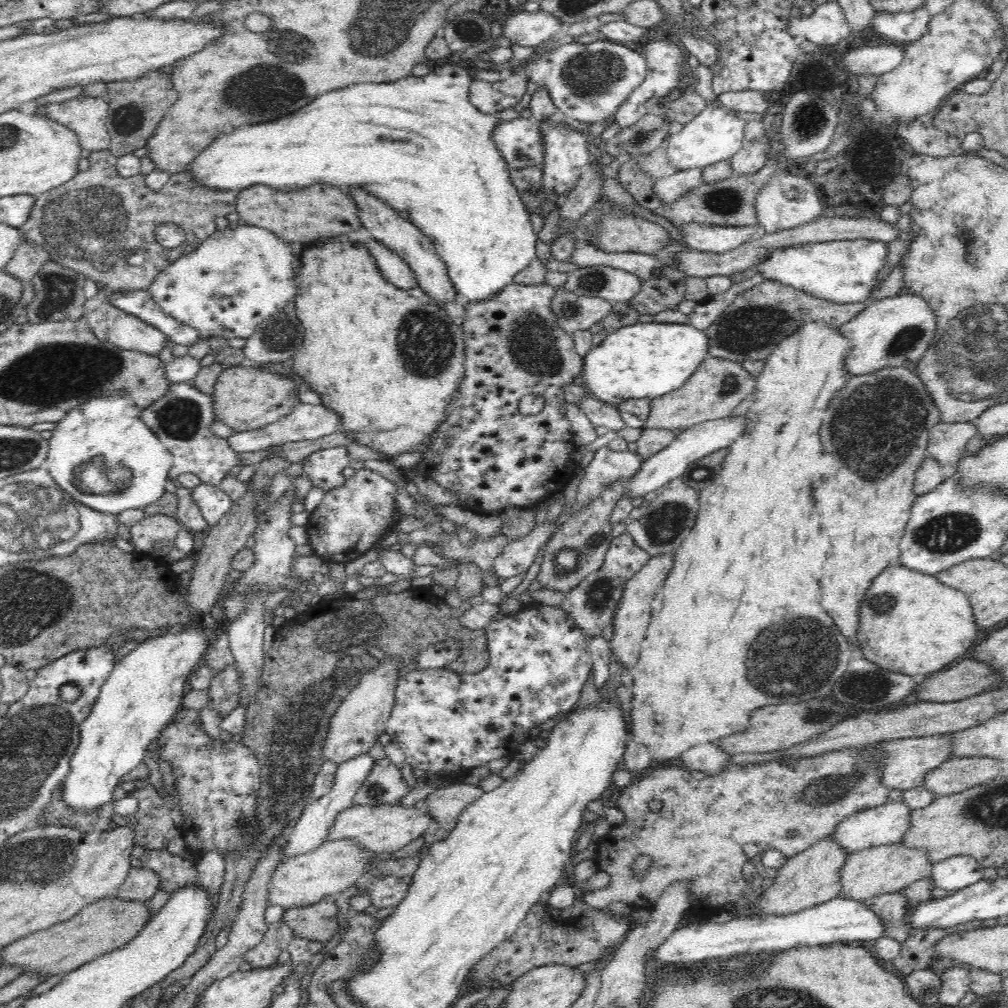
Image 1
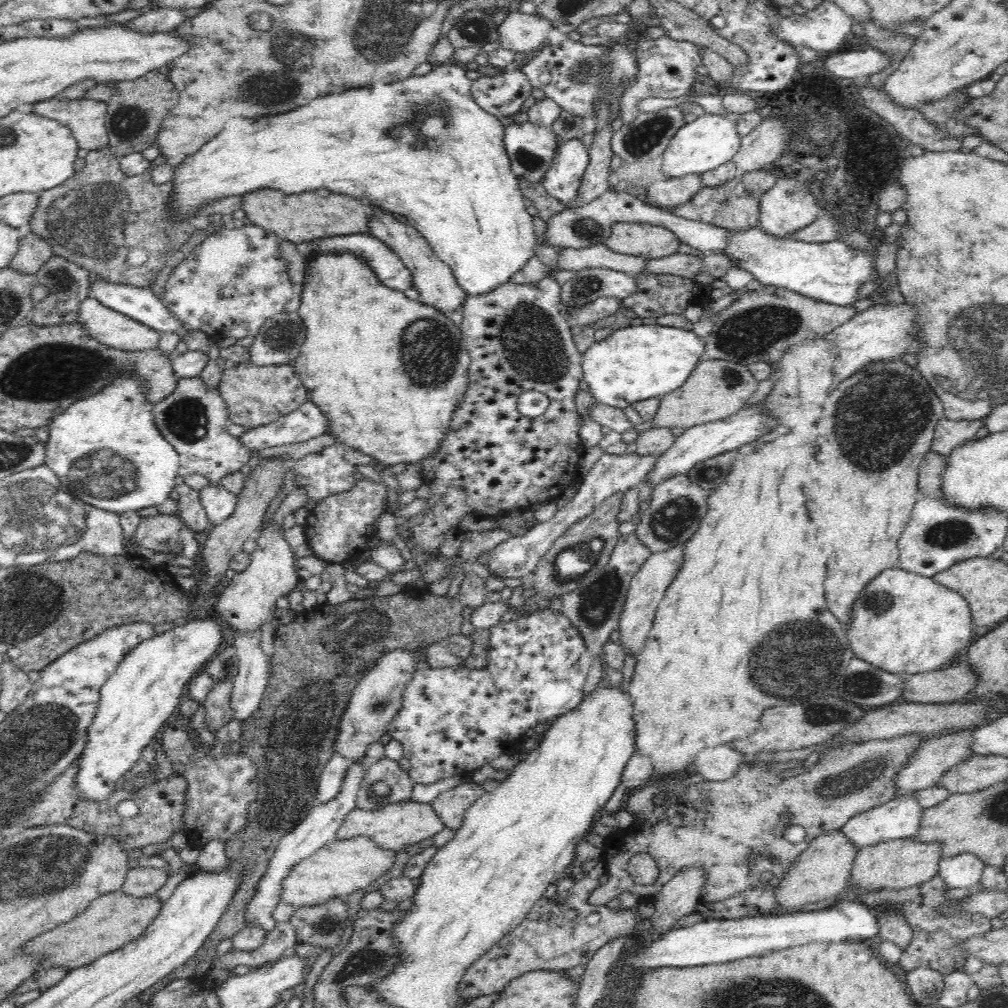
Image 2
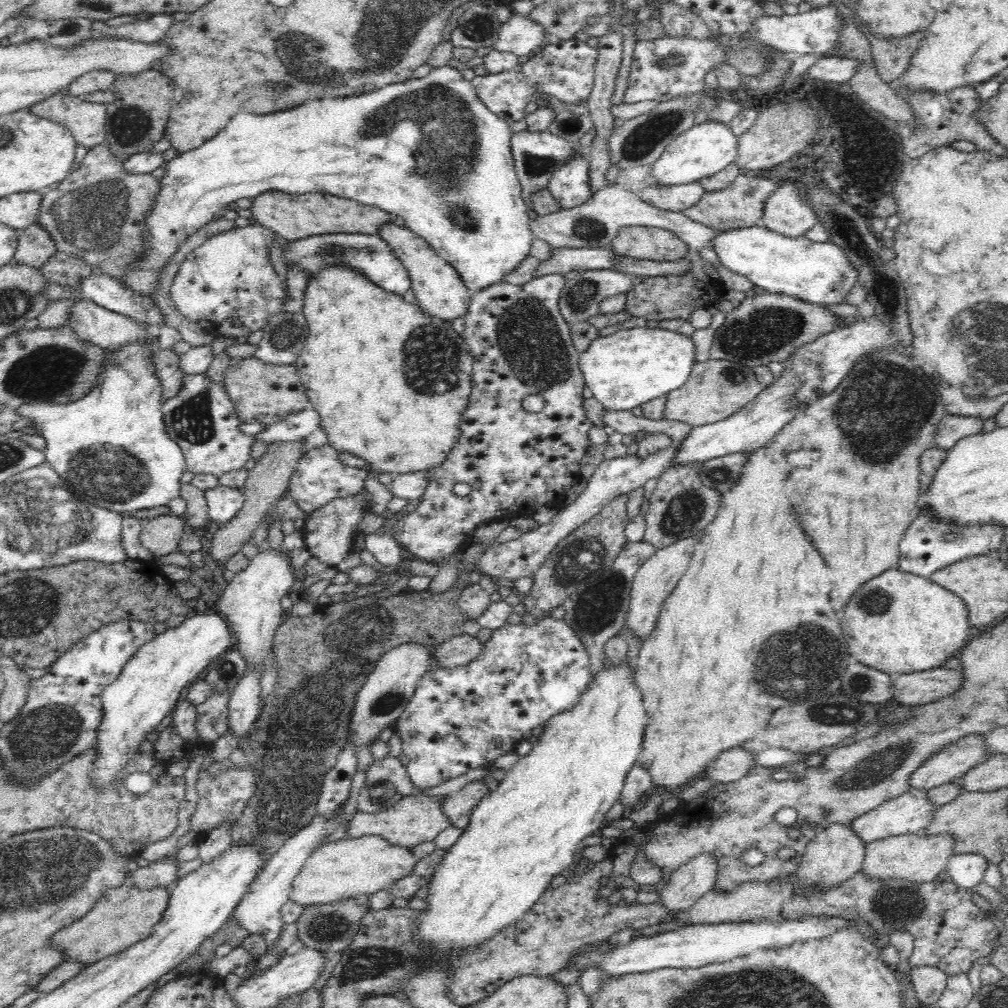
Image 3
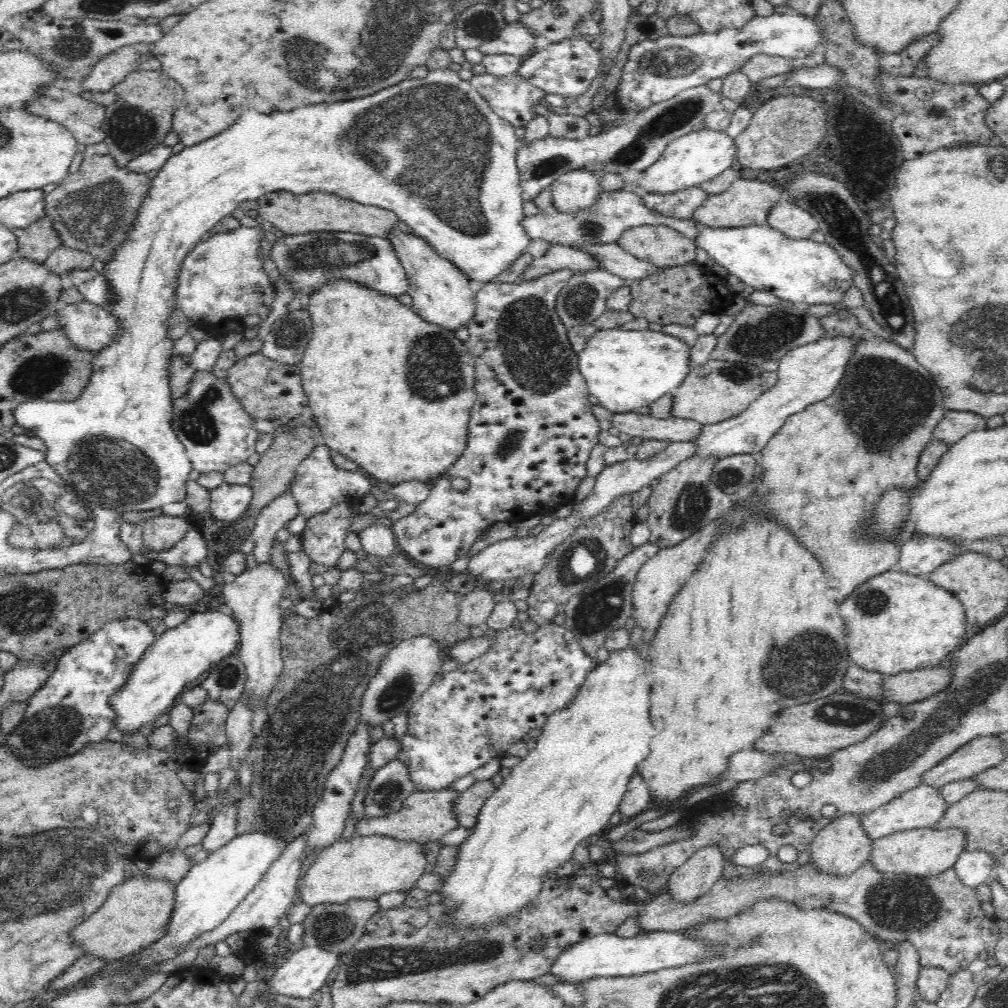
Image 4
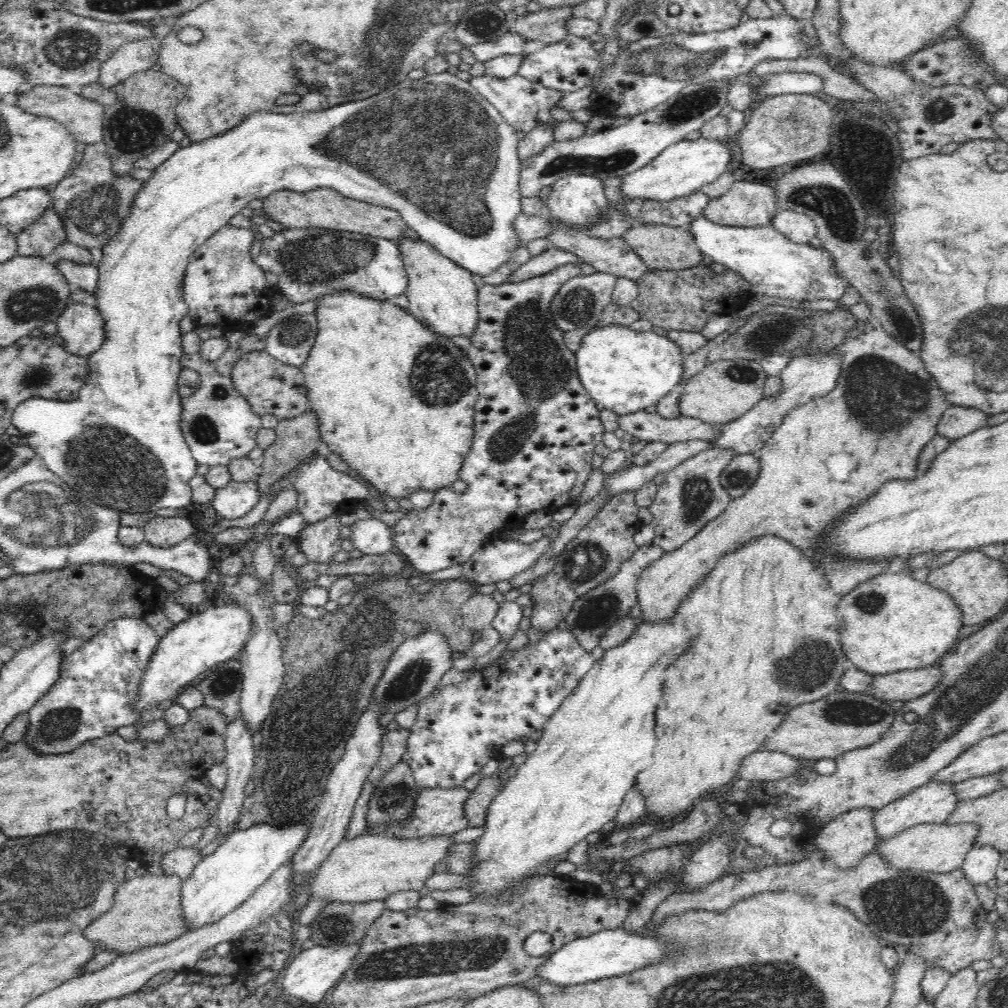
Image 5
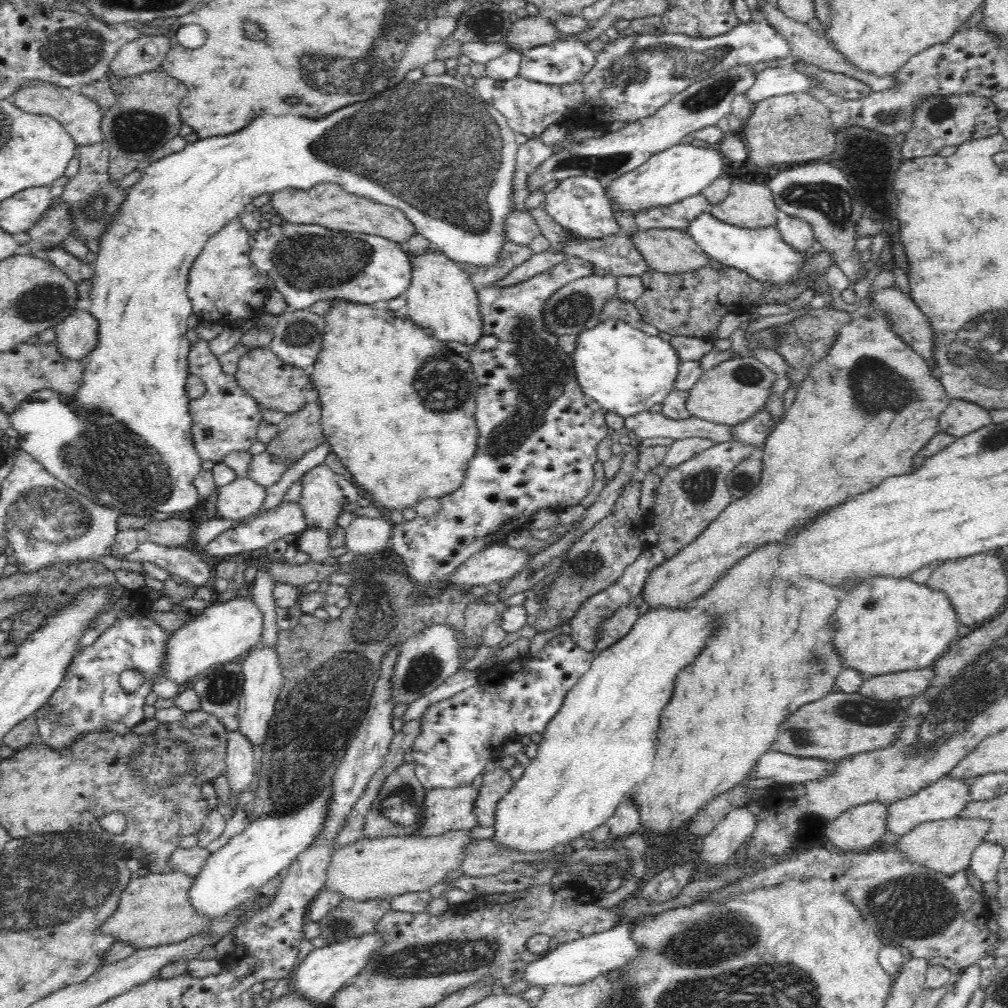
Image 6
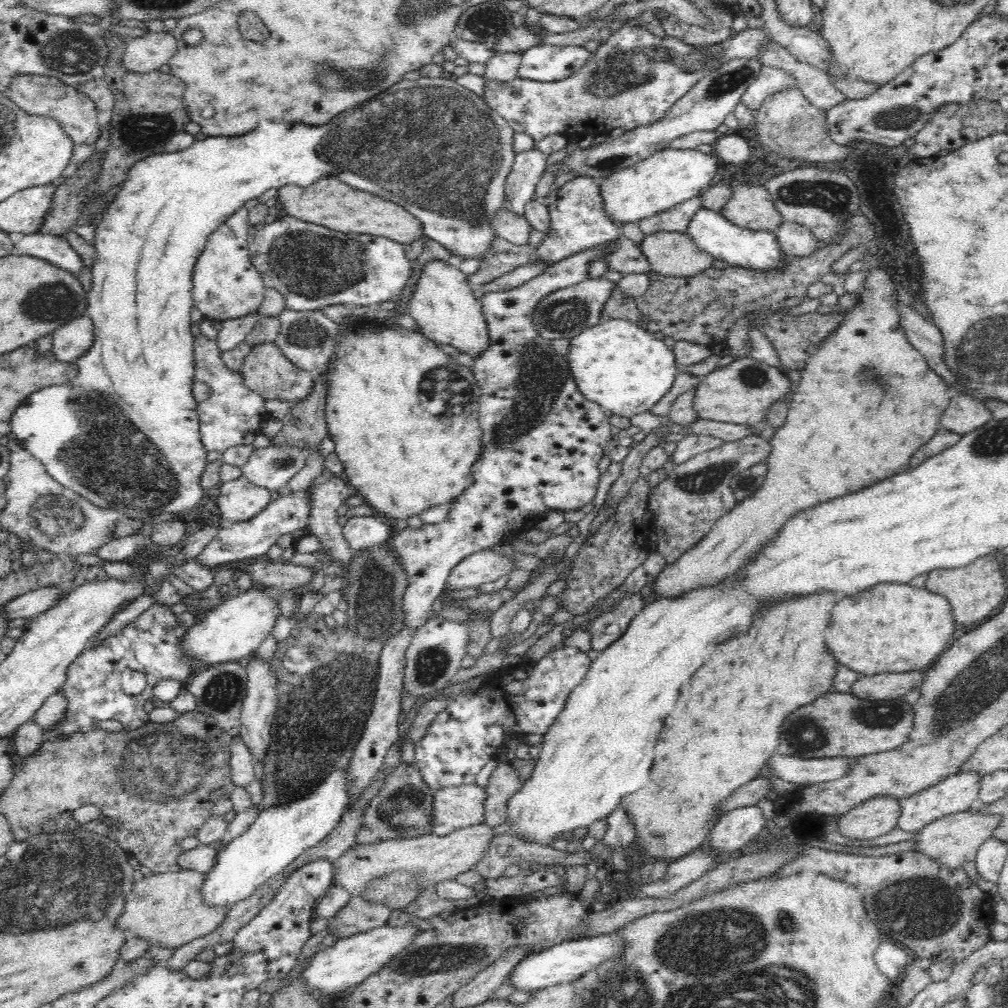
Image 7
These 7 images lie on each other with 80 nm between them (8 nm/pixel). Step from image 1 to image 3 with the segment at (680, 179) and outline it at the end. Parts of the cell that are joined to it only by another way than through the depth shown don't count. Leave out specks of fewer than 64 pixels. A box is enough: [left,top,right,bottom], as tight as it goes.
[638,182,705,213]

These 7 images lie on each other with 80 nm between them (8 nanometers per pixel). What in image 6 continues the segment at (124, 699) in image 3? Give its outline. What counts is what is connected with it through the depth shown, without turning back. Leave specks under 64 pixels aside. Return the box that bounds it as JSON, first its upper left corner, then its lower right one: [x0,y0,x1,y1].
[155,596,263,685]

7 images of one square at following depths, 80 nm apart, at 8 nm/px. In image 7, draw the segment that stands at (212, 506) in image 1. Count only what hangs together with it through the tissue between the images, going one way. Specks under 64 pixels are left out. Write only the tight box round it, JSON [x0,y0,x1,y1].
[217,476,271,524]

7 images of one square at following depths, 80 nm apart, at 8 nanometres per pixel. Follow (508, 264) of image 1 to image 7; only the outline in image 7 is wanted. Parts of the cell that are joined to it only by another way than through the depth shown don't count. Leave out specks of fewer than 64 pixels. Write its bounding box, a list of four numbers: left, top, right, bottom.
[11,77,516,522]

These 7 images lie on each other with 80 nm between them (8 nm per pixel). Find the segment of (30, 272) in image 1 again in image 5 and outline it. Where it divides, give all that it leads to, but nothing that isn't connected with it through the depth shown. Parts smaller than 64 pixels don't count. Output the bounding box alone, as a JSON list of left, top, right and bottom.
[17,207,66,259]

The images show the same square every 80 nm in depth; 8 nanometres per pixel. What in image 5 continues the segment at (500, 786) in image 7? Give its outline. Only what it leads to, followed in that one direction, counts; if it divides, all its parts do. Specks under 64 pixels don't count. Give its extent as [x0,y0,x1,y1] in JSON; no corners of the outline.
[464,773,504,828]

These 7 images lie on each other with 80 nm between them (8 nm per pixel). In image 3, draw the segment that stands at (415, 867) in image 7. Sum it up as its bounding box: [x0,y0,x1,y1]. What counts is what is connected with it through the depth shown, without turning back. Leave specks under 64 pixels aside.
[290,836,416,907]

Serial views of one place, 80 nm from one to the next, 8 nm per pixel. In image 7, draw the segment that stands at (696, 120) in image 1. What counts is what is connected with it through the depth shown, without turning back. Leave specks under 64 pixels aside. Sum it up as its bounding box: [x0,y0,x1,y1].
[599,147,722,227]

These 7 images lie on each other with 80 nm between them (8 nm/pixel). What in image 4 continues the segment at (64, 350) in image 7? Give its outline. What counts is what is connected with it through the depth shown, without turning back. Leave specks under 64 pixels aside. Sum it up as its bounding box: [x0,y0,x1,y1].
[58,299,120,351]

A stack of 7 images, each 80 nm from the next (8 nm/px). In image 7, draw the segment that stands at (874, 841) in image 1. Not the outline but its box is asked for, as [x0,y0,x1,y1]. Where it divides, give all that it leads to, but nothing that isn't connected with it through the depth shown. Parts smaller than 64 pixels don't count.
[897,772,981,832]

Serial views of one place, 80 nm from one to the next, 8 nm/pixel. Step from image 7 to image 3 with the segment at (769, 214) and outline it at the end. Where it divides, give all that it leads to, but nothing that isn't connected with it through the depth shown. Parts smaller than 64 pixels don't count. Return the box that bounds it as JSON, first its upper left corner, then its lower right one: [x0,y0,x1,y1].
[683,174,779,231]

